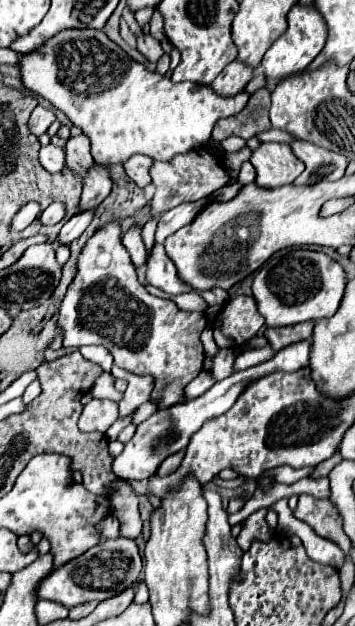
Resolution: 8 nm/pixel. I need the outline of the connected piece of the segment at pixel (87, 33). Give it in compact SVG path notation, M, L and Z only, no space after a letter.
M71 28L57 32L53 38L45 40L37 50L23 54L17 62L23 86L31 92L49 100L55 108L63 110L65 116L81 126L91 140L91 154L97 164L123 164L135 154L151 156L153 160L171 160L177 154L185 154L193 148L203 146L211 138L211 130L217 120L241 112L249 94L239 92L235 96L219 96L211 86L201 86L195 82L175 84L171 78L157 72L149 72L143 64L131 60L121 46L107 38L103 30L93 28Z

